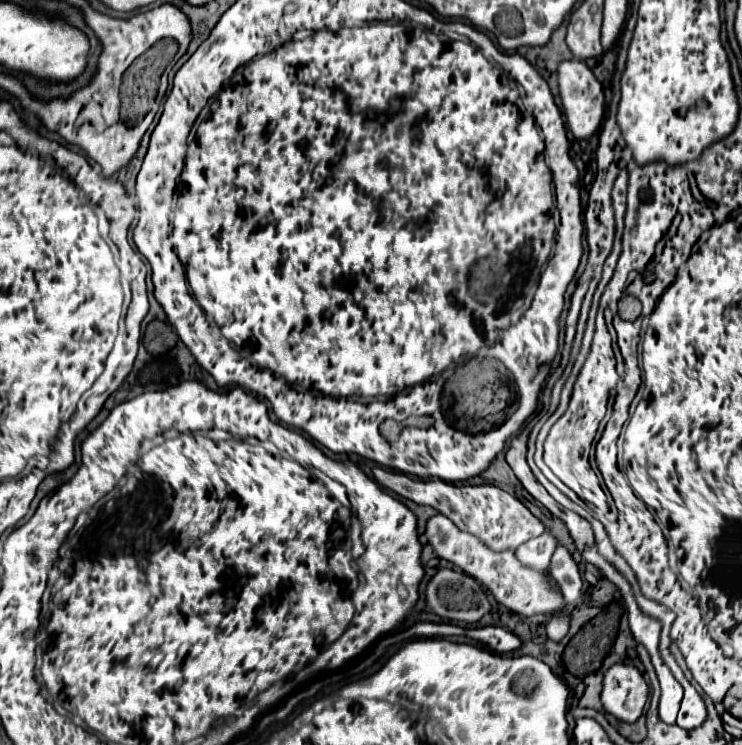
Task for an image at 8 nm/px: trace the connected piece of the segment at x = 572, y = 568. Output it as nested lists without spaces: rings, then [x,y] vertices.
[[[558,545],[552,563],[550,563],[554,579],[560,583],[564,599],[568,605],[576,605],[582,595],[582,577],[578,573],[578,565],[574,563],[572,555]]]

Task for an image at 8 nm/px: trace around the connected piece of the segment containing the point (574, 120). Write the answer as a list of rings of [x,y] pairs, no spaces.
[[[570,59],[560,63],[558,67],[558,83],[560,83],[560,101],[564,107],[566,125],[572,131],[574,139],[588,141],[598,131],[604,117],[604,91],[598,79],[592,75],[588,65],[578,59]]]

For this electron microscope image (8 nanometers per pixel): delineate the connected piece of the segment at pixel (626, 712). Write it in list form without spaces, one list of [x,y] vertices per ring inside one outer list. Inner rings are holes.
[[[612,665],[604,675],[602,705],[618,721],[634,723],[648,701],[648,685],[632,665]]]

